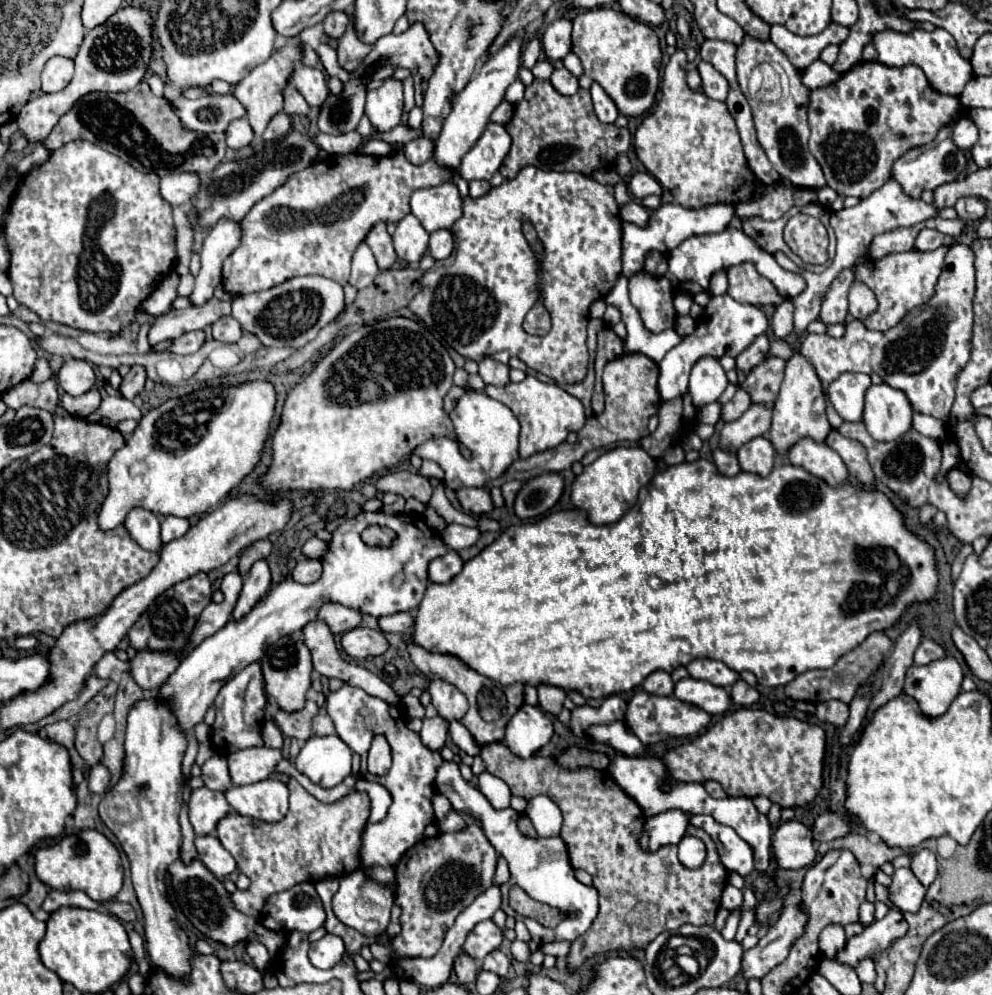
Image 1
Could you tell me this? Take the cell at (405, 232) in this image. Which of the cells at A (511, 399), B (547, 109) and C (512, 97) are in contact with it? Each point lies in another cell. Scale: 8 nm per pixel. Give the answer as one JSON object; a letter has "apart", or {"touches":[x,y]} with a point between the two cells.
{"A":"apart","B":"apart","C":"apart"}

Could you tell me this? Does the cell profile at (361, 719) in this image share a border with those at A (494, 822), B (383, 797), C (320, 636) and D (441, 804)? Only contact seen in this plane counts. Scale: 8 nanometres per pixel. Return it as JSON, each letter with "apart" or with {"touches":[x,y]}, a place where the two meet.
{"A":{"touches":[436,776]},"B":{"touches":[387,790]},"C":{"touches":[371,695]},"D":{"touches":[433,806]}}

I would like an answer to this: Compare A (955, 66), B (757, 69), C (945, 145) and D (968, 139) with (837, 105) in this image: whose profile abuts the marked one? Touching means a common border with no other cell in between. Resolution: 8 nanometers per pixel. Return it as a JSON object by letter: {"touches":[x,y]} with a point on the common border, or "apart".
{"A":{"touches":[923,74]},"B":{"touches":[808,141]},"C":{"touches":[916,147]},"D":{"touches":[956,119]}}

